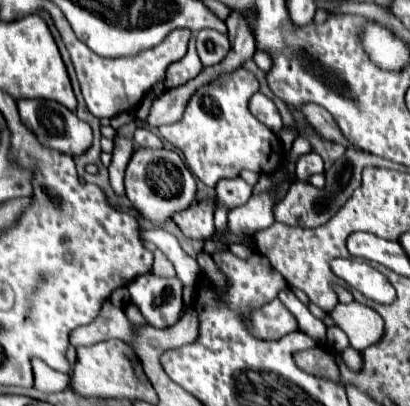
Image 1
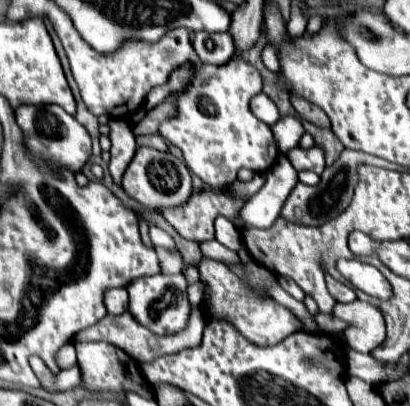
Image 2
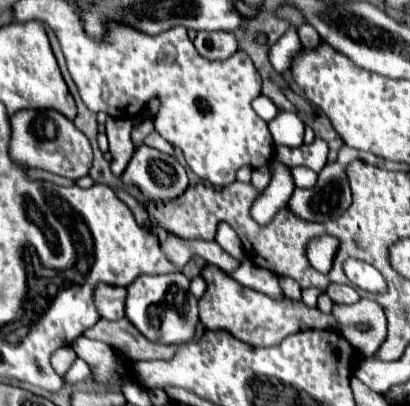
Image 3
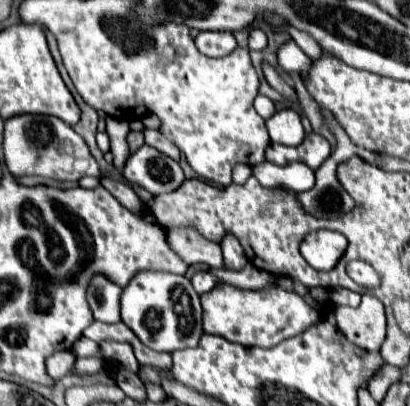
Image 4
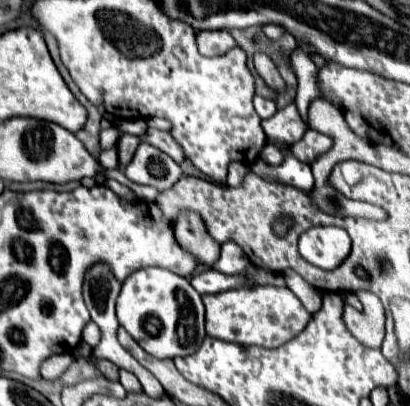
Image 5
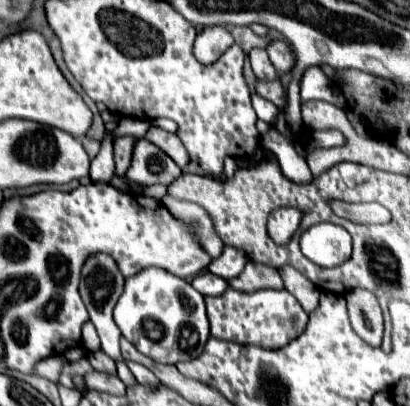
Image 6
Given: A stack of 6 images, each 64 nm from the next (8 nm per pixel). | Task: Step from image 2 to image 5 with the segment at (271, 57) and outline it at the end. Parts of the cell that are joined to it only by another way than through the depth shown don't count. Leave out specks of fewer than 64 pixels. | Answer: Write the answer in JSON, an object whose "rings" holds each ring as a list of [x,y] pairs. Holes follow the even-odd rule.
{"rings":[[[296,50],[290,56],[290,64],[298,76],[298,92],[296,92],[296,106],[307,124],[308,104],[316,98],[320,98],[320,88],[318,88],[318,68],[316,64],[304,56],[300,50]]]}

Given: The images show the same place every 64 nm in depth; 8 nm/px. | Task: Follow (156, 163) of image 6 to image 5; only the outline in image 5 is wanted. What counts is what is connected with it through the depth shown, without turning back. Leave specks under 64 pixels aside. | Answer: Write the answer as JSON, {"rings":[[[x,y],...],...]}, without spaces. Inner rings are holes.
{"rings":[[[142,142],[124,174],[136,184],[148,184],[158,190],[168,190],[180,180],[182,170],[172,158],[168,158],[168,154],[160,152],[148,142]]]}

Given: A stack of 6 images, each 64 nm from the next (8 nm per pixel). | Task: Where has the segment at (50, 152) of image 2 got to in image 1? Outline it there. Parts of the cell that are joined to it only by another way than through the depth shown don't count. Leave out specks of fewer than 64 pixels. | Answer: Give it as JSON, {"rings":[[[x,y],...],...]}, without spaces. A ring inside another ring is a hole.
{"rings":[[[20,100],[18,102],[18,112],[20,112],[22,124],[46,148],[52,148],[52,150],[58,150],[62,154],[68,154],[68,156],[76,158],[76,156],[82,156],[92,146],[92,128],[86,122],[78,120],[78,116],[74,112],[70,112],[68,108],[64,108],[58,102],[50,102],[50,100]]]}

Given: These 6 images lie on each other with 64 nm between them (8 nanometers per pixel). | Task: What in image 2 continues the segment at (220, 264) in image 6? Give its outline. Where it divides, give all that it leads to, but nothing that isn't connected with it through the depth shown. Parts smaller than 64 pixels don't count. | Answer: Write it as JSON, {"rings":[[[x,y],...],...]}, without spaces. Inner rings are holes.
{"rings":[[[224,216],[216,218],[216,240],[234,252],[238,252],[242,248],[240,232],[234,228],[234,224],[230,220],[224,220]]]}

